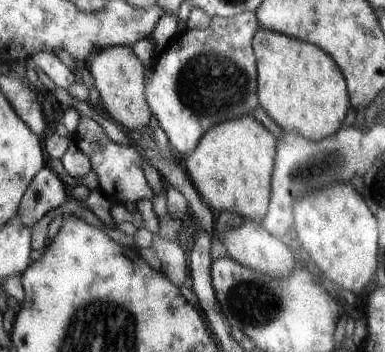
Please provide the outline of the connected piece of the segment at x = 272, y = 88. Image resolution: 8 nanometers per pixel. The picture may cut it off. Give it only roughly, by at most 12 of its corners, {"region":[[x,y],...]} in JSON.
{"region":[[260,28],[258,97],[288,133],[342,128],[345,78],[319,46]]}

